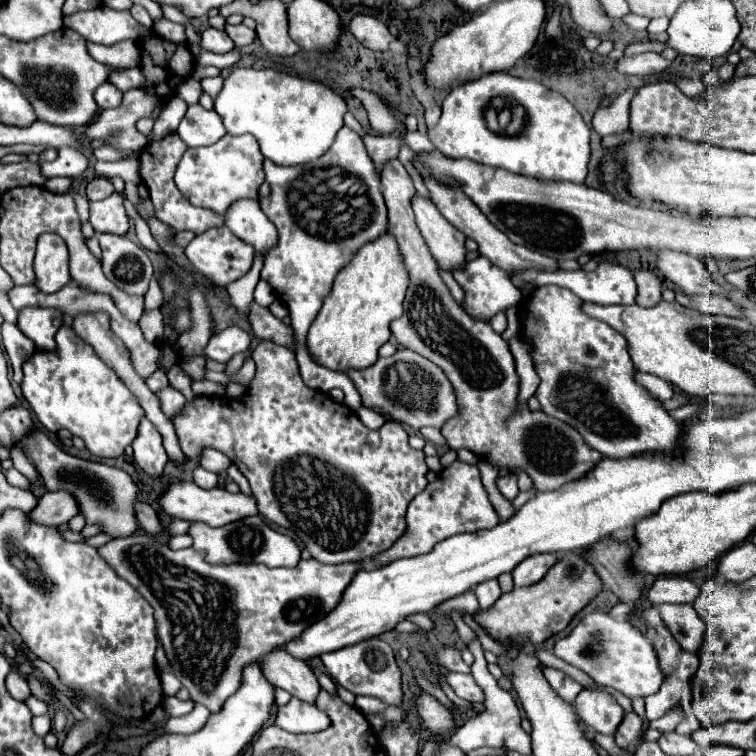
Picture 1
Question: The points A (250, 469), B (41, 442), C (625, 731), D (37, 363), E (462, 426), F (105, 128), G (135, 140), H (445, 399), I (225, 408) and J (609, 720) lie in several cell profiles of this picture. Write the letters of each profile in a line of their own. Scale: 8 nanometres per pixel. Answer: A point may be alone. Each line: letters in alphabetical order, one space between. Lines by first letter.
A I
B
C
D
E
F G
H
J

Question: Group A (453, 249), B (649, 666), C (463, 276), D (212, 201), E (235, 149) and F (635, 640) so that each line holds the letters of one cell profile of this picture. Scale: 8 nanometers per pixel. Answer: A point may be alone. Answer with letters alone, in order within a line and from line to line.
A
B F
C
D E

